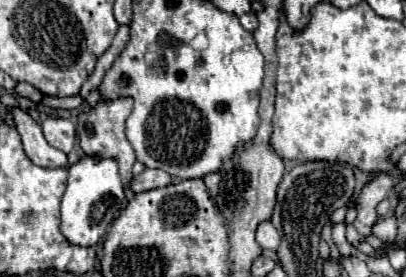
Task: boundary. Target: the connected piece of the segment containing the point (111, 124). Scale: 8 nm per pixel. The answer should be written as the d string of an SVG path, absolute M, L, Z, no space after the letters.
M119 98L119 100L113 100L113 102L103 102L101 100L93 110L89 110L87 114L81 114L79 124L77 124L77 136L79 136L83 152L87 156L93 156L93 158L113 158L113 160L117 160L123 186L129 186L131 166L135 164L135 152L125 138L125 120L131 114L131 108L133 108L131 98Z

